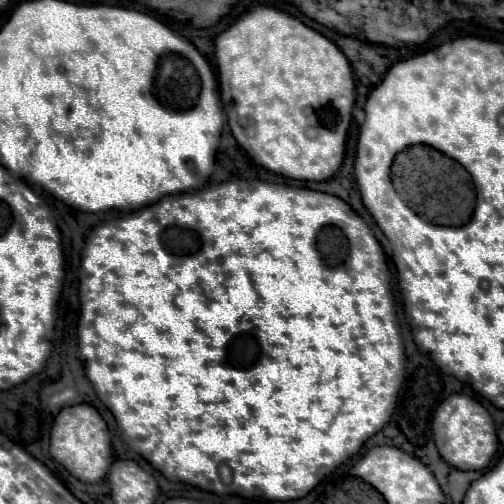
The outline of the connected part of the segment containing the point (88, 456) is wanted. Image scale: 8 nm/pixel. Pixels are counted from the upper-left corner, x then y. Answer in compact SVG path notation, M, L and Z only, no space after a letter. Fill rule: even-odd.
M73 405L59 411L51 427L51 445L49 453L59 461L73 477L83 483L95 483L107 475L109 457L111 457L111 437L107 423L93 405Z

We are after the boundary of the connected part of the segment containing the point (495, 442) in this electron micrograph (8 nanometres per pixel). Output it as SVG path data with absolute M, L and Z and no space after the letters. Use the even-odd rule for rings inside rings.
M453 393L449 395L435 411L433 417L433 439L435 445L441 453L441 457L463 471L473 471L473 469L485 469L497 447L499 447L499 439L495 433L495 423L491 419L491 415L487 413L487 409L475 401L473 397L467 397L463 393Z

